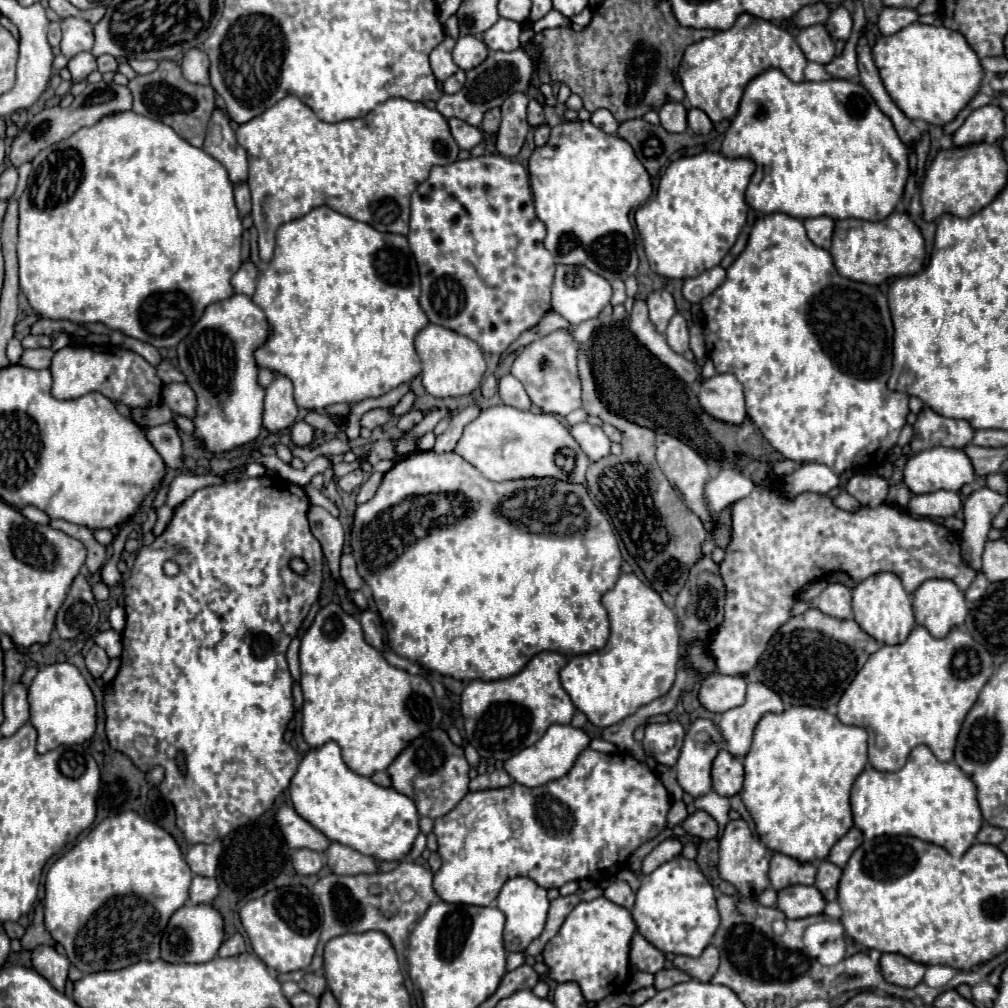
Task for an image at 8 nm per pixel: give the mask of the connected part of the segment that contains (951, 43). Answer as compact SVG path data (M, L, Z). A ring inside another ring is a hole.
M914 22L892 36L880 36L872 48L872 56L896 106L910 120L922 120L934 126L952 122L980 92L984 78L982 62L966 42L964 34L946 26L926 26Z

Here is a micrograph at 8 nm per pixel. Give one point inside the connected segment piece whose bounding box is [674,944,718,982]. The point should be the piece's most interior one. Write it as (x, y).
(702, 968)

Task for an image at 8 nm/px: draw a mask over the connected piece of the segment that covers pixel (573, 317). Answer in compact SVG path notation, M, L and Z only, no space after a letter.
M564 264L556 266L556 278L554 278L554 288L552 288L552 310L558 312L568 322L580 324L584 320L596 318L600 310L610 302L610 296L612 296L610 282L590 272L588 268L564 266Z

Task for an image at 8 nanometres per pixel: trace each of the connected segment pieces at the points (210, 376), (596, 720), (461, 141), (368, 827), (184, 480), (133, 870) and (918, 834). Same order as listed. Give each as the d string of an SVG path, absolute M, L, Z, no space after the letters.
M234 294L224 302L210 304L192 332L178 344L180 370L186 374L188 384L198 398L194 436L204 442L208 452L228 452L252 442L260 434L266 392L258 384L254 352L266 344L270 334L272 326L252 298Z
M622 574L616 586L604 594L602 604L608 610L608 620L610 620L608 644L598 652L572 656L568 664L560 670L560 680L572 704L578 710L582 710L594 726L608 728L612 724L618 724L632 712L636 712L640 706L650 704L652 700L664 696L670 690L676 678L676 664L680 656L680 644L678 644L680 636L678 636L676 614L662 602L660 594L648 588L636 574Z
M450 118L448 124L450 124L450 132L452 132L452 136L454 136L454 140L460 148L472 150L478 144L480 138L478 138L476 126L470 126L470 124L466 124L464 120L458 120L458 118Z
M326 742L322 748L310 750L302 758L290 782L290 798L296 812L328 840L350 846L376 860L404 860L420 832L420 816L416 816L414 802L400 796L394 788L378 786L370 778L352 772L344 764L336 742Z
M180 474L174 478L174 482L170 484L170 492L168 492L168 506L176 508L180 502L184 502L188 496L192 496L198 488L206 486L206 484L220 484L222 478L218 476L188 476L188 474Z
M122 812L104 818L84 836L84 840L50 866L44 882L46 930L64 946L68 960L84 974L126 968L140 960L158 960L162 932L170 916L186 904L190 882L192 870L182 858L176 840L138 812Z
M916 746L908 756L906 766L898 772L878 772L868 766L852 786L850 804L852 804L854 824L864 832L866 838L876 838L884 834L888 836L906 834L942 846L956 858L964 856L964 852L976 842L976 834L982 828L982 812L976 800L976 786L964 772L960 772L960 768L954 762L940 762L930 752L928 746Z

